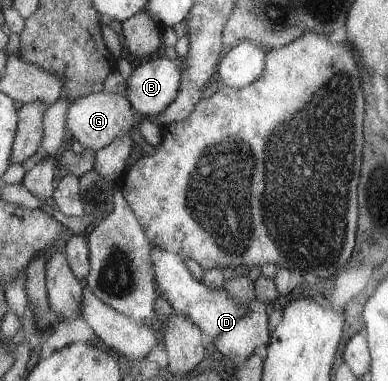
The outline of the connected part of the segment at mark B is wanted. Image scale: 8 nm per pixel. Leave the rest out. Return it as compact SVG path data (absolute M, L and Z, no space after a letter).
M162 54L135 62L125 80L124 95L137 114L153 117L161 114L178 95L183 72L175 61Z

